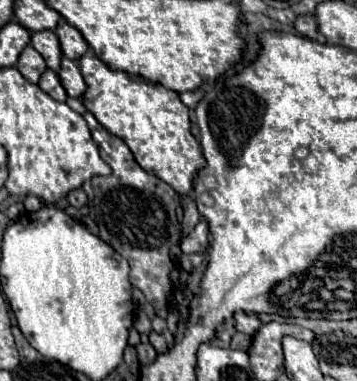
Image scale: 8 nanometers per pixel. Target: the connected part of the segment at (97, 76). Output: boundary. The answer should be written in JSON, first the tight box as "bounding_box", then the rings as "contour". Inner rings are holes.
{"bounding_box":[80,55,206,195],"contour":[[[84,55],[80,59],[80,73],[88,85],[82,103],[90,113],[94,113],[98,123],[130,147],[134,159],[144,171],[158,175],[174,187],[178,195],[190,195],[194,175],[204,169],[206,159],[202,155],[200,141],[192,135],[190,109],[180,101],[180,95],[160,83],[110,69],[96,55]]]}

